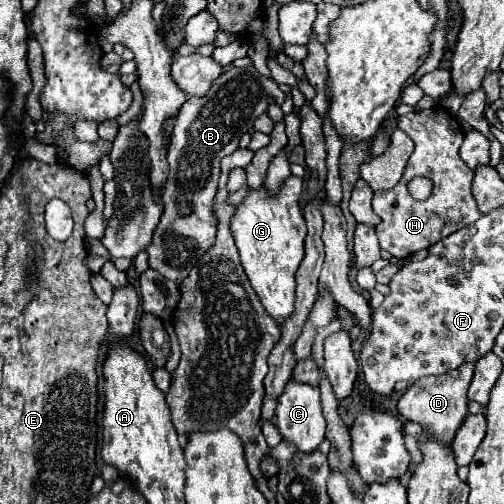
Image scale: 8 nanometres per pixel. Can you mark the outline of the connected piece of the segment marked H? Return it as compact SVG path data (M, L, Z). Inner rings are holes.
M436 106L400 116L398 128L402 128L416 142L416 148L396 188L374 192L372 208L380 216L380 224L376 226L380 248L388 250L398 260L404 260L422 248L434 246L448 234L474 224L482 212L478 210L478 204L470 192L474 170L468 168L460 158L460 146L464 140L460 120L444 108ZM416 176L426 176L434 182L432 194L426 200L414 200L406 188L408 182Z

